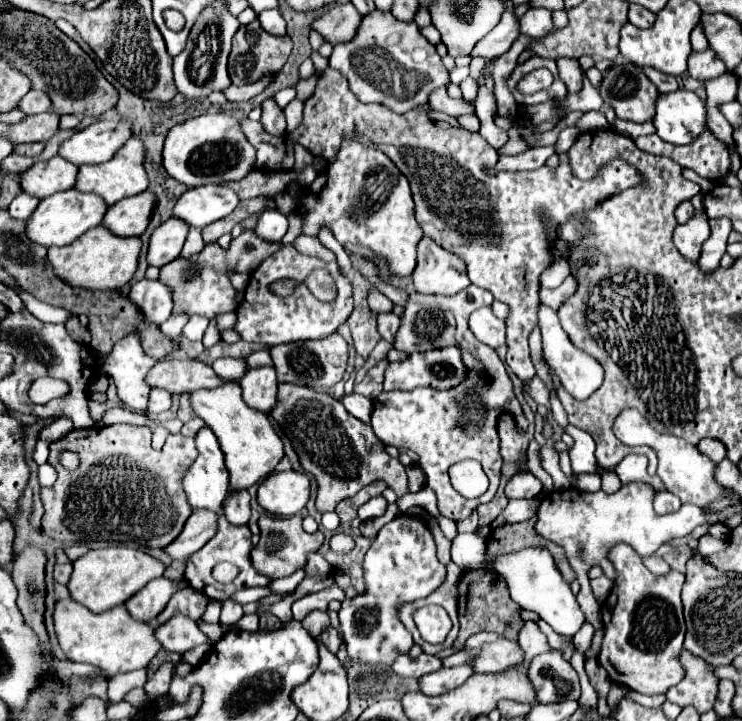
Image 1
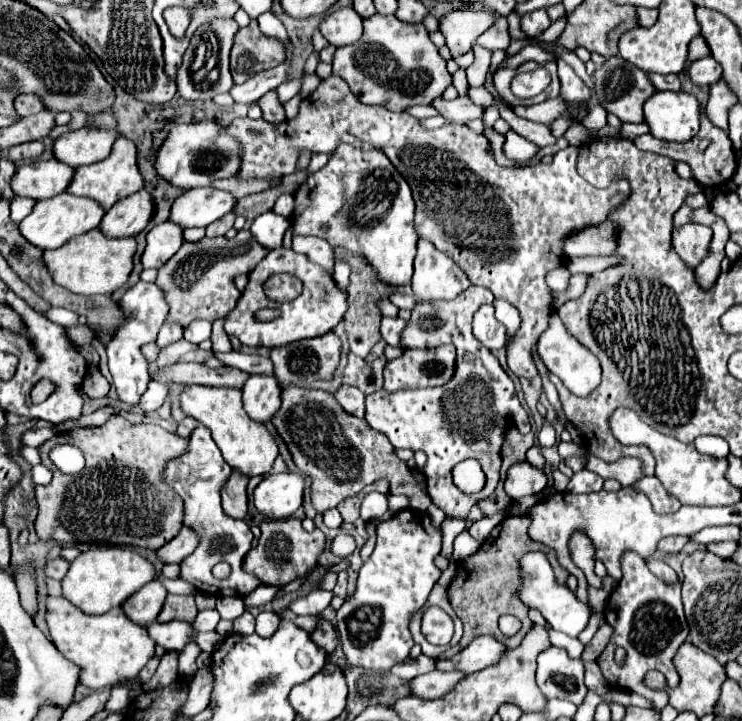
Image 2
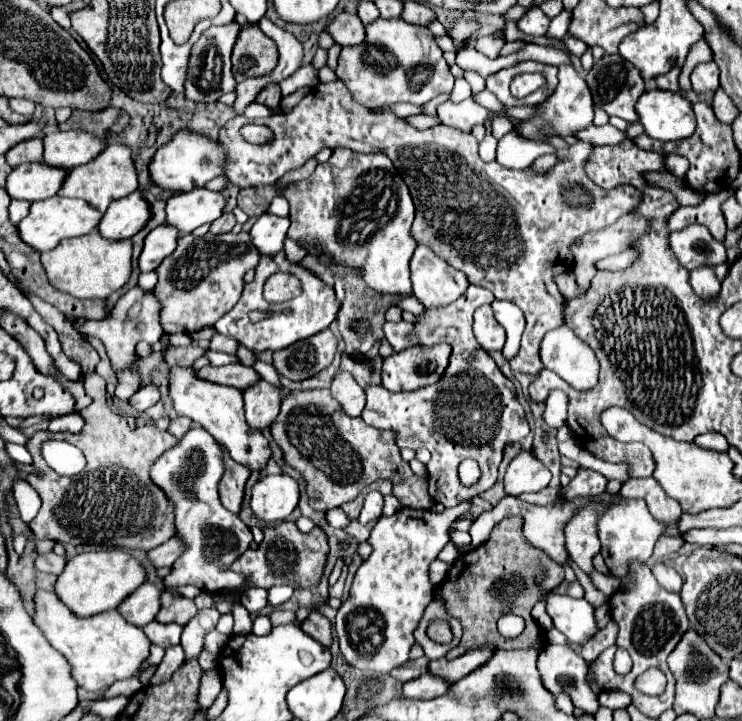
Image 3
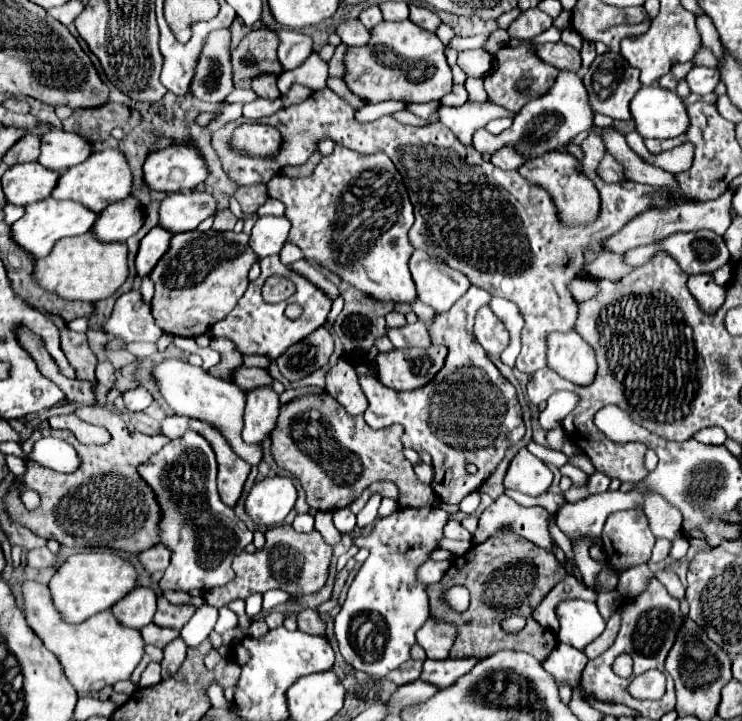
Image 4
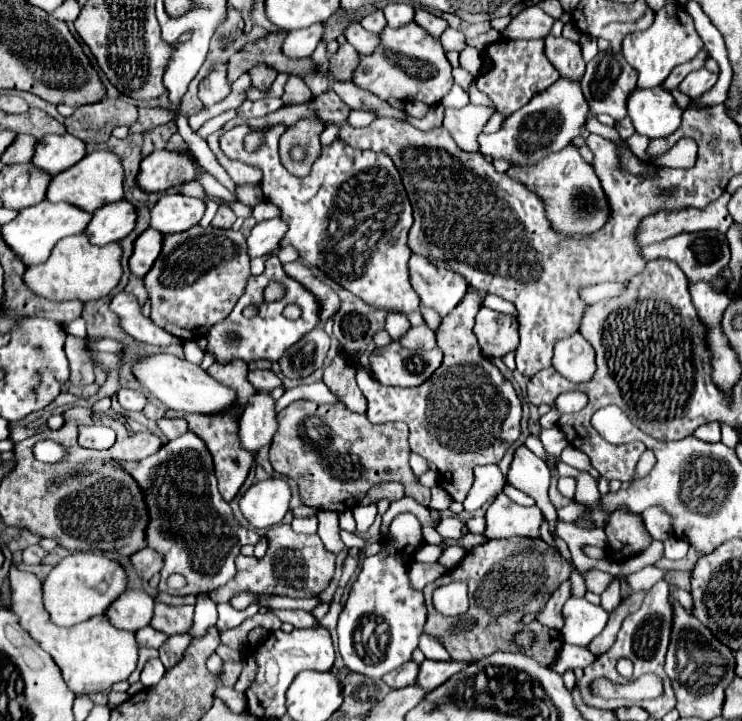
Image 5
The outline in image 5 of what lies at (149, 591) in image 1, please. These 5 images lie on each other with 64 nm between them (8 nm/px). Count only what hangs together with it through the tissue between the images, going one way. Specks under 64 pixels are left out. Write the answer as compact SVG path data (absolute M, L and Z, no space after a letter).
M128 590L112 608L108 608L106 616L114 628L136 632L150 624L152 620L154 598L144 590Z

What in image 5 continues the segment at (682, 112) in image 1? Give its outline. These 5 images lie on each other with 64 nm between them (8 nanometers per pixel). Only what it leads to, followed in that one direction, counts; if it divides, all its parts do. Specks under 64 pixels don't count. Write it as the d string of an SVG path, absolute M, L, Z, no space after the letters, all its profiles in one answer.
M636 88L628 100L628 118L632 120L638 134L648 138L662 138L672 134L682 120L682 110L678 108L674 96L660 88L640 90Z

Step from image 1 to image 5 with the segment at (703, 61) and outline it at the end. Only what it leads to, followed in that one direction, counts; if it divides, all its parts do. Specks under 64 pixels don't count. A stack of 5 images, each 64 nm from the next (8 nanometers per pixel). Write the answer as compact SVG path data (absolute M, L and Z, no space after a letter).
M702 68L702 70L690 72L690 74L682 80L682 84L678 86L678 90L680 90L682 94L686 94L688 98L698 98L698 96L702 96L704 92L708 92L708 90L716 84L716 80L718 80L716 74L712 74L712 72L708 72L706 68Z

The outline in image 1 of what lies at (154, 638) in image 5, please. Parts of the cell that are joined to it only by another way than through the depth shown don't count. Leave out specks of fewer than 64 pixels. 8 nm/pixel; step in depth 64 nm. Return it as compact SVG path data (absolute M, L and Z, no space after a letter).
M182 614L170 618L162 626L156 626L154 636L166 650L178 654L184 654L200 644L210 644L210 638L196 626L196 622Z

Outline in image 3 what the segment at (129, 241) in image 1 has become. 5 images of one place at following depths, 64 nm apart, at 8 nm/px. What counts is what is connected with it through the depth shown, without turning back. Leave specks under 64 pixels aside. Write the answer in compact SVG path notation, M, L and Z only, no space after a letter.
M90 232L88 236L78 236L76 240L62 240L52 252L42 254L42 266L46 270L48 282L70 296L76 298L102 298L106 300L112 292L120 290L132 272L132 242L120 240L112 242L100 236L100 232Z

